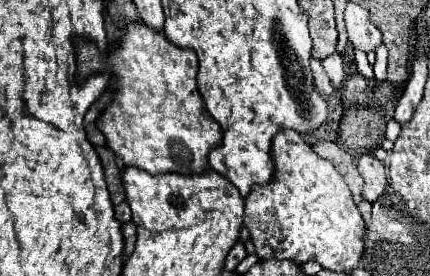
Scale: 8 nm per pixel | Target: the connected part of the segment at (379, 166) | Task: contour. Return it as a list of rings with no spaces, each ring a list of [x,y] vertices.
[[[364,154],[358,158],[358,172],[364,178],[362,196],[368,202],[374,202],[386,188],[386,170],[384,164],[372,154]]]

